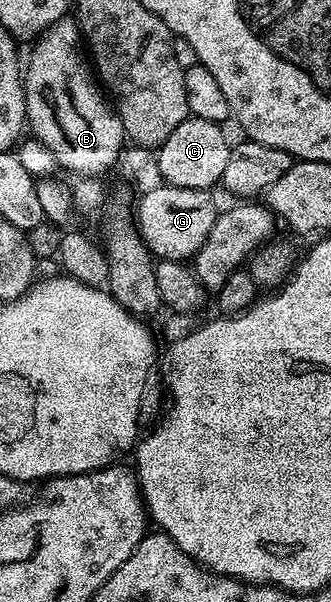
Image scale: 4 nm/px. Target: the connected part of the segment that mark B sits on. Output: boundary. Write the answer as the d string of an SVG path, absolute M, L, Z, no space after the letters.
M72 18L58 20L39 34L35 41L37 44L32 48L32 57L26 60L26 67L22 72L26 98L26 124L30 132L32 128L31 135L42 141L50 150L50 154L54 154L56 163L61 169L69 168L72 172L84 172L80 174L100 174L96 172L117 167L120 154L126 147L126 137L122 122L116 115L113 105L106 99L85 53L82 48L80 53L80 48L76 45L78 42L81 43L81 40L80 26Z

